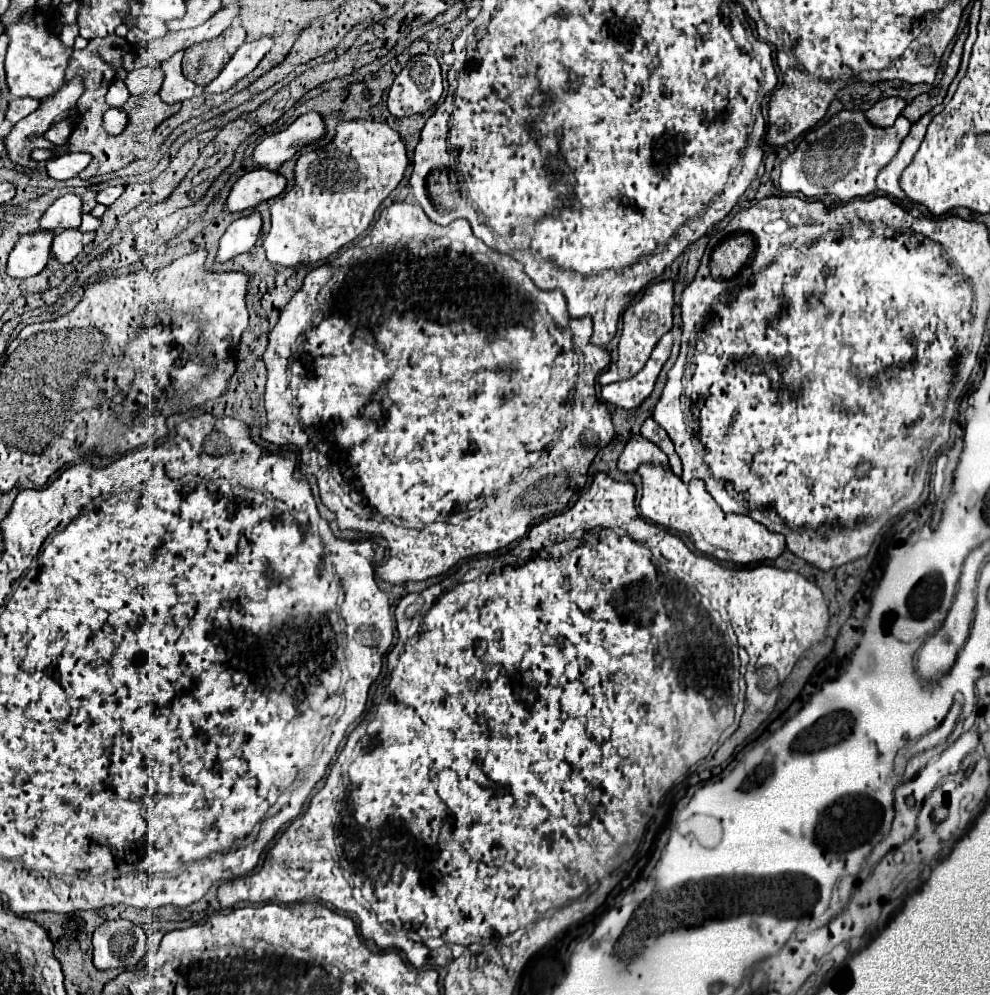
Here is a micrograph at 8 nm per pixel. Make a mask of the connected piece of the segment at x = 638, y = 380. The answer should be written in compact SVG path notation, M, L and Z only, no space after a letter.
M667 332L657 342L657 346L655 346L651 358L647 360L645 368L629 380L603 386L601 388L601 398L605 402L621 406L621 408L637 408L653 392L655 380L657 380L663 364L667 362L667 358L671 354L671 346L673 346L673 334Z

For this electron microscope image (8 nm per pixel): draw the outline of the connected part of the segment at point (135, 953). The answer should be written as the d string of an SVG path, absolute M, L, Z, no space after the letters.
M129 920L103 922L93 932L93 964L97 970L133 968L145 956L147 936Z

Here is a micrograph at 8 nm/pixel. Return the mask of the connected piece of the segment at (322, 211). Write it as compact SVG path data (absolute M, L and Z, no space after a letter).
M339 122L331 144L299 156L295 186L271 206L271 232L263 240L267 258L273 264L297 266L335 254L369 228L381 202L401 182L405 168L405 144L387 124Z

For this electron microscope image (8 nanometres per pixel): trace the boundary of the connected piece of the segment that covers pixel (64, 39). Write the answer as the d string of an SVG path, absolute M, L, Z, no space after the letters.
M73 24L73 26L63 26L63 32L61 32L61 44L65 46L65 48L71 48L73 46L73 42L75 42L75 38L77 38L77 24Z

